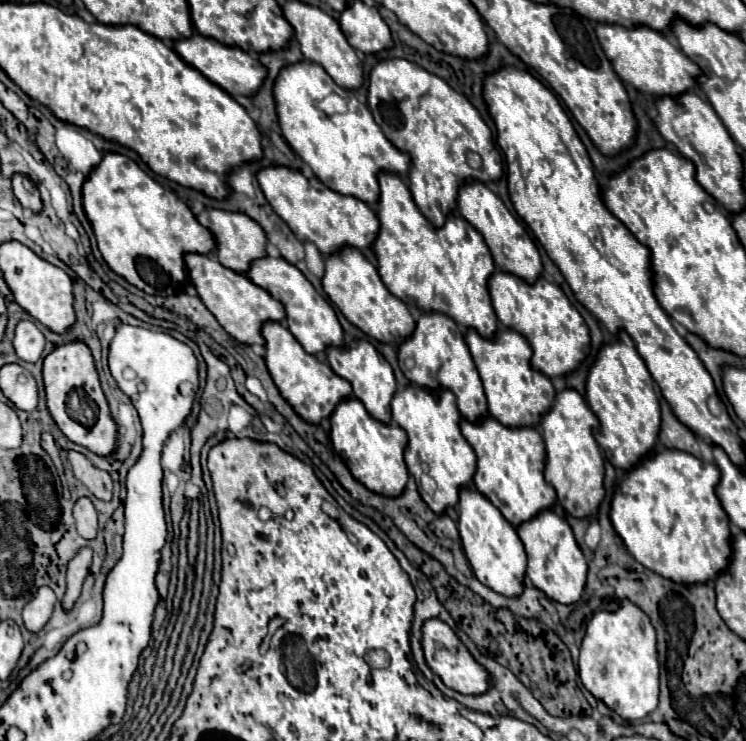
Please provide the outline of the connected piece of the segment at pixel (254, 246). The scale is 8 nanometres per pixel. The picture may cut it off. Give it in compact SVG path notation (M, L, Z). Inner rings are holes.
M203 210L197 216L197 220L199 220L201 226L205 226L213 234L213 238L217 242L217 250L215 250L217 260L225 268L229 268L229 270L233 270L237 274L245 274L245 268L249 268L249 260L257 260L257 256L265 256L267 254L265 252L265 246L267 246L265 232L261 232L259 224L253 222L253 220L249 220L249 216L245 216L241 212ZM259 240L261 240L261 244L259 244Z

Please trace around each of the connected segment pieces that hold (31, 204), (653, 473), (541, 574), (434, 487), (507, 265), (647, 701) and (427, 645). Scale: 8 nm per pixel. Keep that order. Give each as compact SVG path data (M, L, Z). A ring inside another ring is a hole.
M13 174L11 176L11 184L13 184L13 194L17 196L17 200L21 202L23 208L29 208L33 212L39 212L41 210L43 202L39 198L39 190L37 190L35 182L31 182L23 174Z
M655 450L653 456L641 460L631 472L627 472L617 488L611 502L611 522L615 532L623 538L629 554L651 572L677 580L679 584L705 584L717 578L717 572L729 564L729 516L725 514L715 486L721 480L721 472L715 464L707 464L687 452L679 450Z
M543 510L533 520L521 524L517 534L527 552L527 576L531 578L533 586L559 604L575 604L585 590L587 562L569 524L555 512Z
M411 384L393 396L391 410L393 422L403 428L409 438L405 450L409 474L415 478L415 482L420 482L416 483L417 489L425 504L441 516L447 508L457 506L459 490L469 488L473 480L473 468L477 468L473 448L461 436L461 414L457 410L455 396L449 390L441 390L439 396L433 396L431 390Z
M469 182L461 188L459 214L465 220L469 220L469 224L473 224L473 228L477 228L477 232L481 232L481 236L485 238L485 242L493 254L493 262L501 272L521 276L521 280L529 280L529 284L533 284L533 280L537 280L537 276L541 276L543 266L541 266L541 256L537 252L535 242L531 240L527 230L515 220L515 216L505 208L505 204L485 184Z
M625 600L617 612L601 610L593 616L581 644L579 678L597 700L605 702L605 706L623 720L641 720L657 708L659 662L655 630L635 604Z
M425 620L421 628L421 646L425 662L429 664L429 668L433 668L433 674L437 674L447 688L453 688L461 694L483 694L487 690L489 686L487 670L475 662L475 658L469 654L469 650L461 644L461 640L445 622Z

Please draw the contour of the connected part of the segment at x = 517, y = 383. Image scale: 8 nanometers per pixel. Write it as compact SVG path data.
M469 330L467 346L483 380L491 416L497 416L505 426L533 424L533 428L537 428L541 424L541 412L553 404L555 388L547 376L531 368L531 346L527 340L513 330L499 330L493 340L481 338L475 330Z

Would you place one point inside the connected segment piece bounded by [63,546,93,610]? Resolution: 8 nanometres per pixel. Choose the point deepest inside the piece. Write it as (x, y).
(78, 568)

